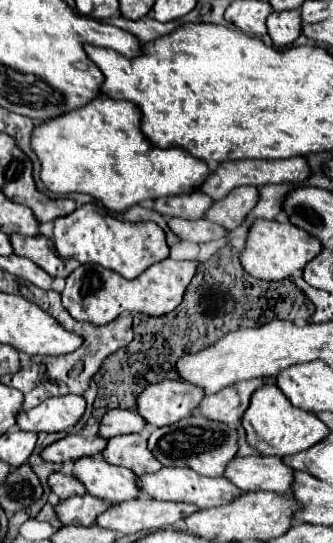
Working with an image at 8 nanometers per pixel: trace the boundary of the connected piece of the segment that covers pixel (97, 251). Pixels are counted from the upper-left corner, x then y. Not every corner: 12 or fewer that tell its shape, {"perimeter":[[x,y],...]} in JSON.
{"perimeter":[[87,203],[55,219],[61,257],[133,279],[169,257],[157,223]]}

